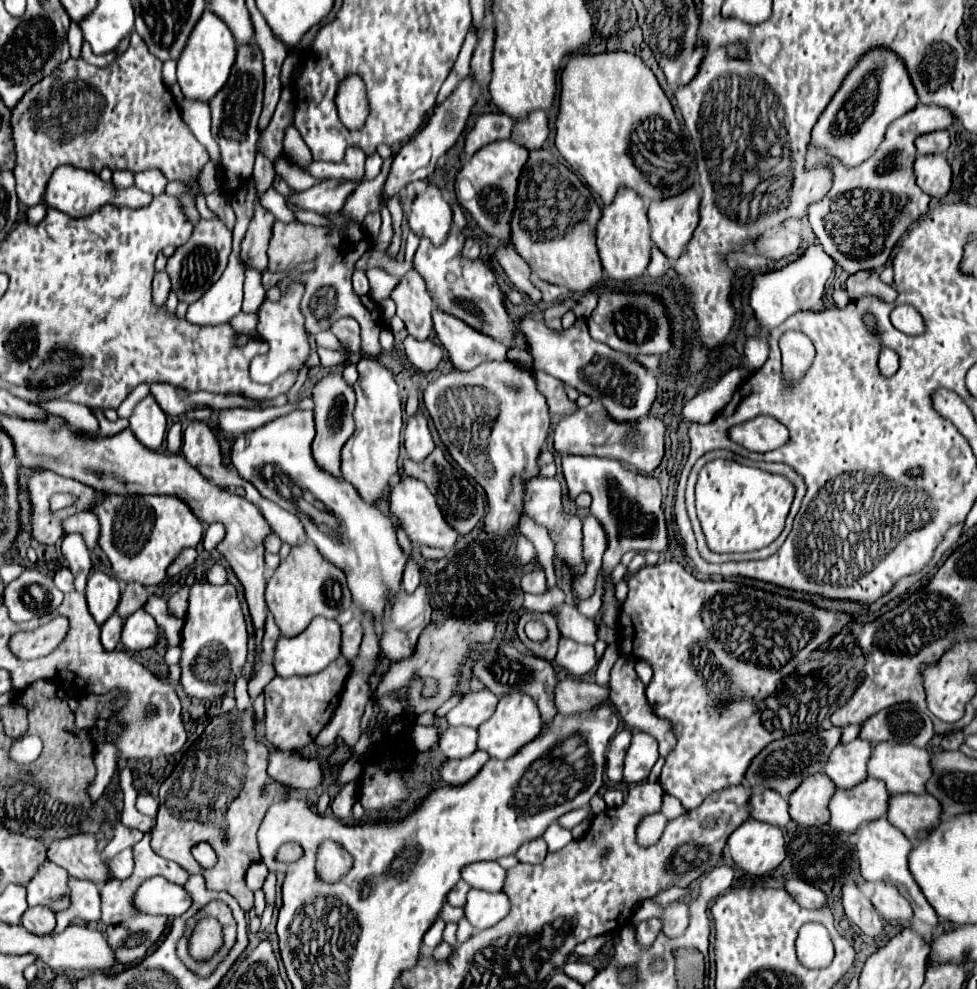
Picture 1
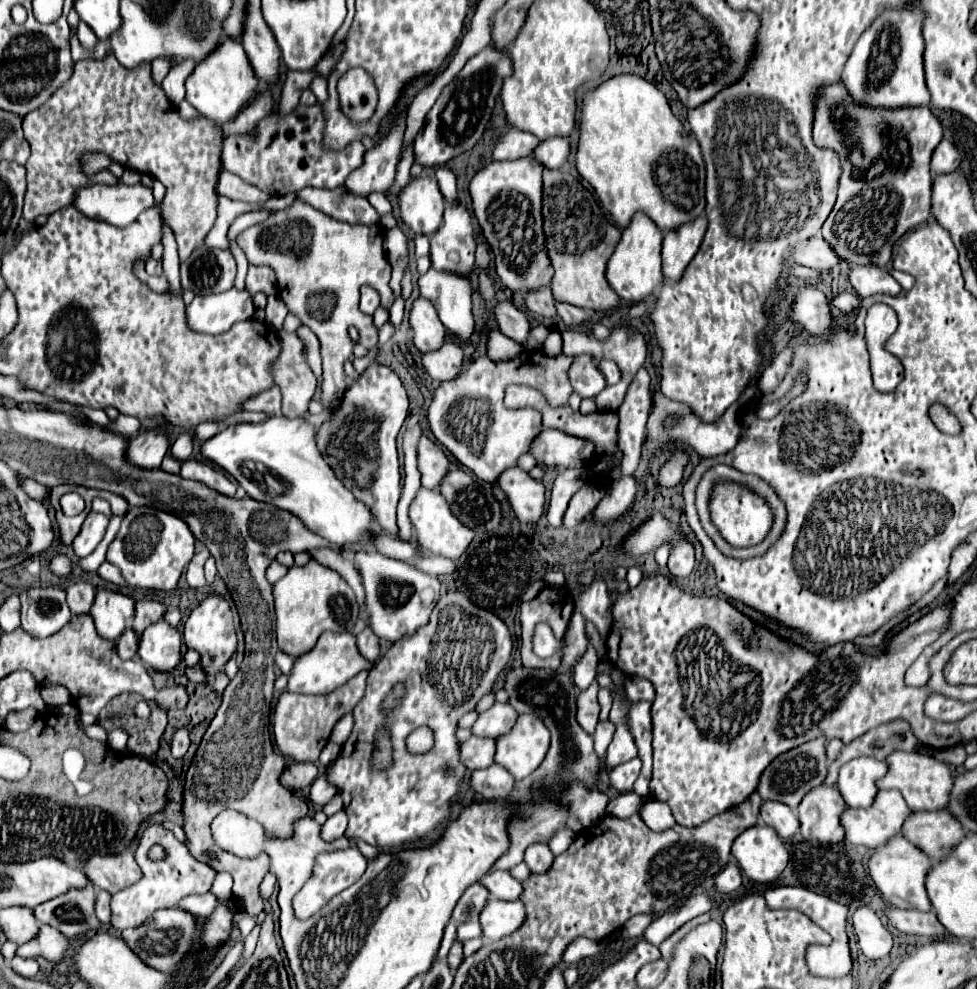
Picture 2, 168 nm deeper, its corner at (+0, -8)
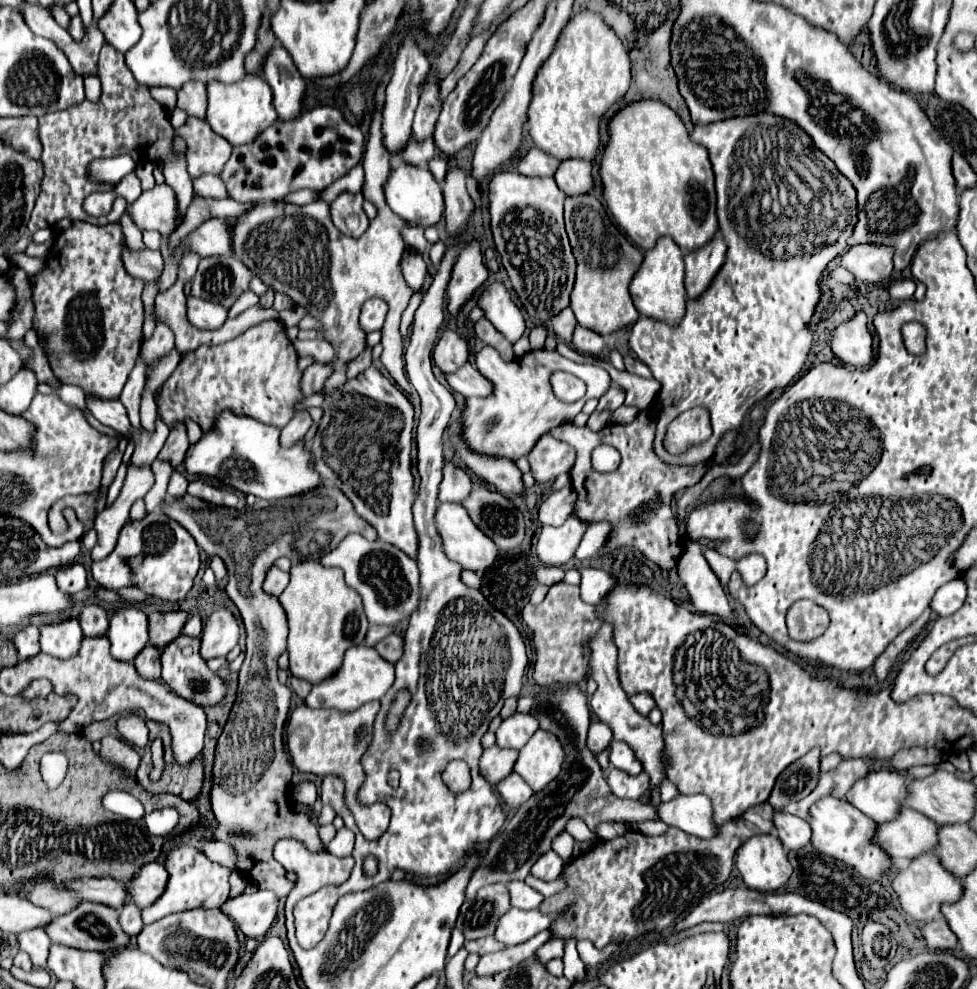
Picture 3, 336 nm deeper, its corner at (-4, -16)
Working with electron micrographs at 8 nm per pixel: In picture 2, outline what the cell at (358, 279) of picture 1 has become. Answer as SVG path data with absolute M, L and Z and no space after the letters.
M362 286L362 298L360 298L360 310L364 314L374 314L374 310L380 306L380 294L372 286Z

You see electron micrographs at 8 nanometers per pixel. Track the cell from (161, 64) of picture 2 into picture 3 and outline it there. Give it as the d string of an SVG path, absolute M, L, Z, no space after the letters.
M152 86L150 88L154 100L158 100L166 110L174 110L176 106L176 92L172 88L162 88L162 86Z

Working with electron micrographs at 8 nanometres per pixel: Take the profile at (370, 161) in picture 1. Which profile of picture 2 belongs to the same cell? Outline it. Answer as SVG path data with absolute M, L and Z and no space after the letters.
M400 112L390 120L388 132L376 142L372 150L364 154L362 166L358 166L348 178L346 188L350 192L368 196L370 192L386 192L394 184L396 166L400 162L400 148L404 142L406 112Z

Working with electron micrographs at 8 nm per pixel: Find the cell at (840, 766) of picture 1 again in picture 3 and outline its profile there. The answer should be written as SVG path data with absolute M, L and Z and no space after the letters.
M874 770L862 780L856 780L846 794L846 800L876 824L888 822L898 814L906 796L906 778L896 770Z

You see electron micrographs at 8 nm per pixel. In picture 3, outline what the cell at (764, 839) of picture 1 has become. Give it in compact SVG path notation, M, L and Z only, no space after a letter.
M756 834L736 852L736 866L752 890L772 892L786 884L792 874L782 842L774 834Z

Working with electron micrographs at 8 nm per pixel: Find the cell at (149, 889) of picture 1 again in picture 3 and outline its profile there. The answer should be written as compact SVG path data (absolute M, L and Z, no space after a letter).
M260 890L254 894L228 898L220 906L220 910L228 918L232 918L248 938L262 938L276 918L276 906L276 894Z

